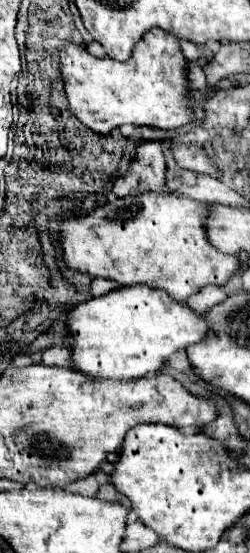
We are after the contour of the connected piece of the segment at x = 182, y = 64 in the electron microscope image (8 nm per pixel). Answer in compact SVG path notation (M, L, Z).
M148 30L128 62L116 62L108 56L96 58L76 44L66 44L60 50L60 76L70 104L68 108L96 134L110 134L110 130L122 124L156 126L164 130L186 126L194 116L186 74L186 58L182 56L178 38L172 38L166 30Z

